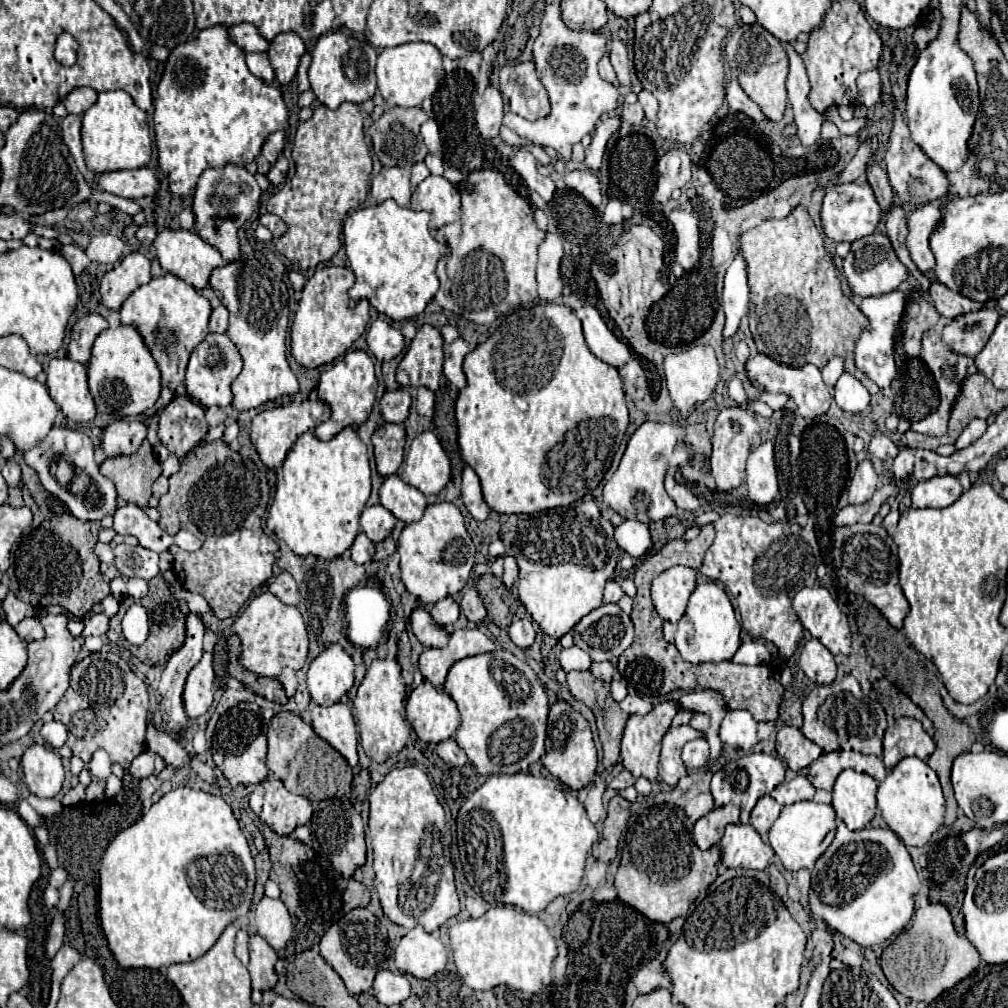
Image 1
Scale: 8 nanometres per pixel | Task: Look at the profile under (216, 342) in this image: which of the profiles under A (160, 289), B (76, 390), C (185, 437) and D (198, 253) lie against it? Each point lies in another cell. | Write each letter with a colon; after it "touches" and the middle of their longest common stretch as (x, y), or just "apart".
A: touches (189, 358)
B: apart
C: touches (193, 399)
D: apart

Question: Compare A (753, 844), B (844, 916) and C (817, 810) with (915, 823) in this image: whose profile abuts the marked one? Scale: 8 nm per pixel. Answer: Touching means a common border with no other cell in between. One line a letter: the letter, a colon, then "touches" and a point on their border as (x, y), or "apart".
A: apart
B: touches (899, 838)
C: apart

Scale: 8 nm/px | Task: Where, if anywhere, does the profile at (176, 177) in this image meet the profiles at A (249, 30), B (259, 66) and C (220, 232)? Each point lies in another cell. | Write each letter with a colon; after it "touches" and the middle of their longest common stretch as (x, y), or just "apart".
A: touches (235, 42)
B: touches (255, 74)
C: touches (216, 167)

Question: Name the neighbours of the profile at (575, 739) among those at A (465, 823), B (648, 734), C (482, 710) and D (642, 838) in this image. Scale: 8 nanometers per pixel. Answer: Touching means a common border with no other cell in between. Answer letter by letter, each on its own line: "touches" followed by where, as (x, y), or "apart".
A: touches (571, 789)
B: apart
C: touches (546, 733)
D: apart

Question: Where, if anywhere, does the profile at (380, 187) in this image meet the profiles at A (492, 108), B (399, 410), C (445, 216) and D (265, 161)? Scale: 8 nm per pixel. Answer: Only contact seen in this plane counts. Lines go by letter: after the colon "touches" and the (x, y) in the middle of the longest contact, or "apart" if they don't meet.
A: apart
B: apart
C: touches (411, 197)
D: apart

